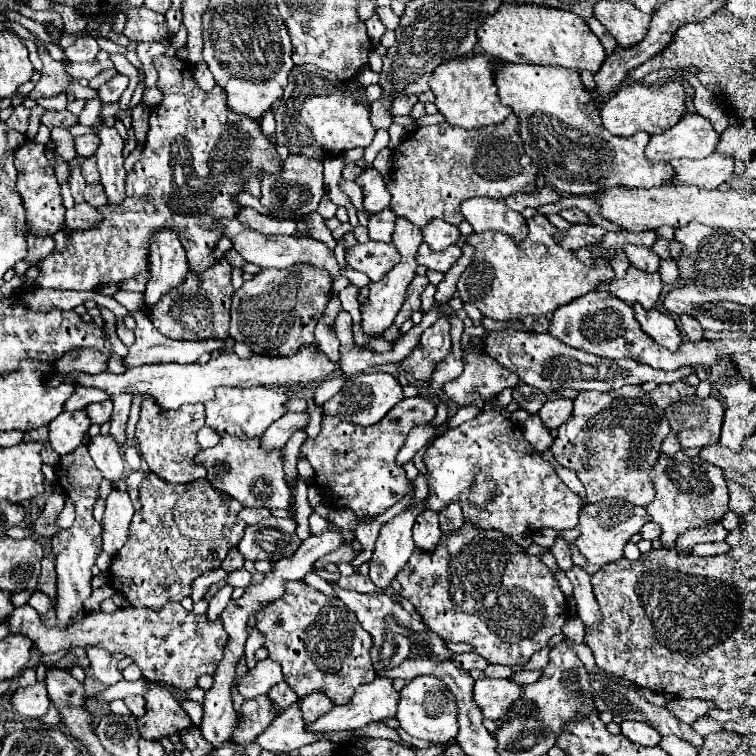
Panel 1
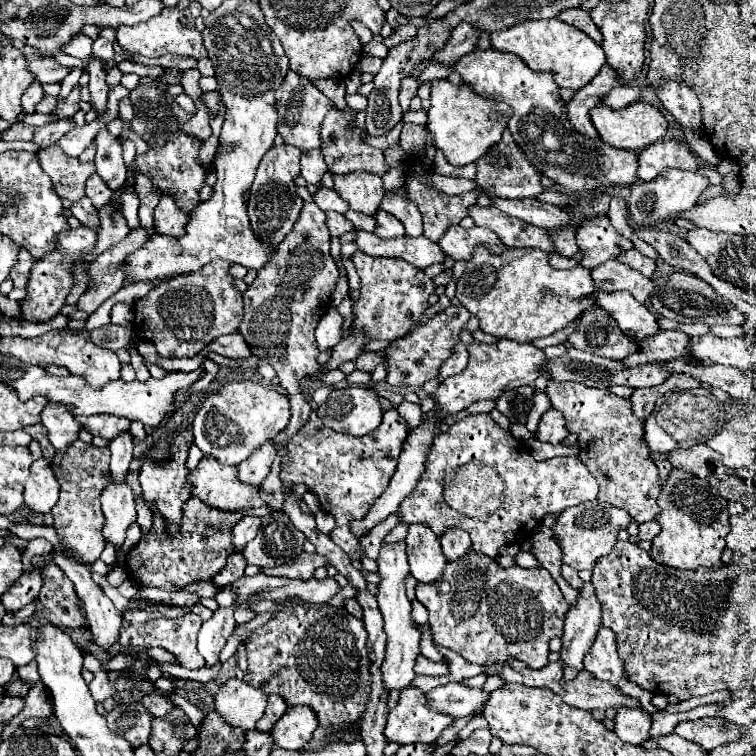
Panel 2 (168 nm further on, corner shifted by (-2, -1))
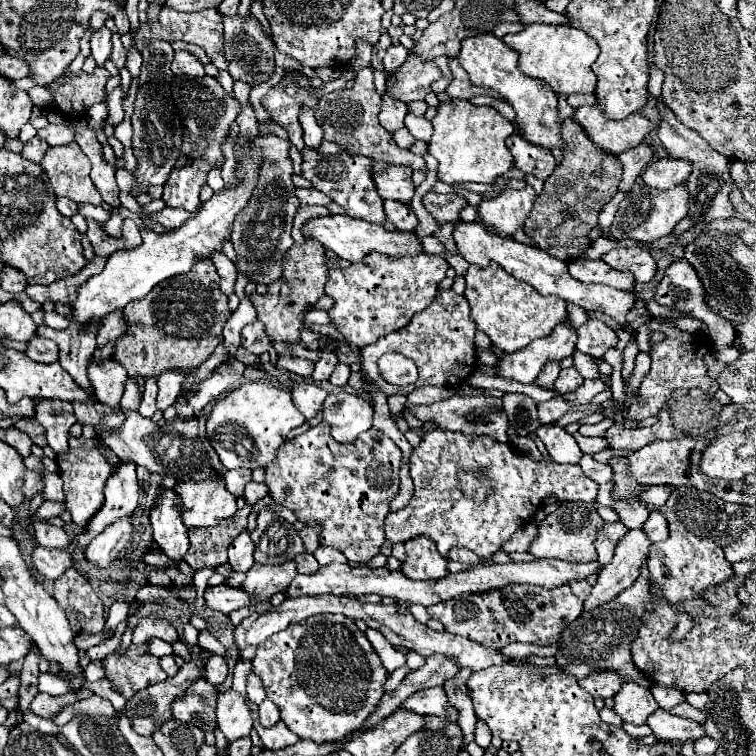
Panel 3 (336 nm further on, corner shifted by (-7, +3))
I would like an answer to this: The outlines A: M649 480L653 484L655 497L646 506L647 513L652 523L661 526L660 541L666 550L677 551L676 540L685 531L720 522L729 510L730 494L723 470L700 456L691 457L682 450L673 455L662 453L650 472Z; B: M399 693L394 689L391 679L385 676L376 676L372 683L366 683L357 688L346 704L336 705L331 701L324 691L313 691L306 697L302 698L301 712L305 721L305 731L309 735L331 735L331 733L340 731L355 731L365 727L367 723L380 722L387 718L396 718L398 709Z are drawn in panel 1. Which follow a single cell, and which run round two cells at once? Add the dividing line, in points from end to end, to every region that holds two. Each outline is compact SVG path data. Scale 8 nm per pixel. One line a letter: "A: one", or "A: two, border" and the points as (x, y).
A: one
B: two, border (335, 706), (320, 716), (305, 724)

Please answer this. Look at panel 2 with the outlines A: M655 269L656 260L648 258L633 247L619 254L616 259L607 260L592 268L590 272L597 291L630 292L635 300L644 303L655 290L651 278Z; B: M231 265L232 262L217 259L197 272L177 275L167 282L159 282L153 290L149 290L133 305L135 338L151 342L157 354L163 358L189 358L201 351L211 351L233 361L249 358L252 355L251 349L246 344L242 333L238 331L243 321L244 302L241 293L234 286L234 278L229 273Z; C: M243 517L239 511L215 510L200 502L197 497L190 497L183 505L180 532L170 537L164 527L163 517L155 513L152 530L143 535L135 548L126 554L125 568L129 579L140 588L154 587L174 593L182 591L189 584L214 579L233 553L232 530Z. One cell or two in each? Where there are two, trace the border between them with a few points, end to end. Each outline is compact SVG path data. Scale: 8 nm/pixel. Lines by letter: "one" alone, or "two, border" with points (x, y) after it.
A: two, border (616, 260), (633, 268), (650, 277)
B: two, border (237, 331), (220, 335), (204, 350)
C: one

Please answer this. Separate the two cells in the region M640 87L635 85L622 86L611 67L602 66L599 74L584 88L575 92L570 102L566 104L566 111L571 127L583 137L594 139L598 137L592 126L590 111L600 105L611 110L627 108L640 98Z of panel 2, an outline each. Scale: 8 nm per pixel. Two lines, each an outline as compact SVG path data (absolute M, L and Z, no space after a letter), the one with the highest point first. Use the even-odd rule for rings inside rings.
M602 66L599 74L584 88L575 92L570 102L566 104L566 111L571 127L583 137L594 139L598 137L595 127L592 126L590 111L600 105L602 97L610 92L614 86L620 86L618 77L611 67Z
M635 85L614 86L614 88L611 88L610 92L607 92L607 94L602 97L600 106L611 108L611 110L627 108L627 106L638 101L640 98L640 89L640 87L635 87Z

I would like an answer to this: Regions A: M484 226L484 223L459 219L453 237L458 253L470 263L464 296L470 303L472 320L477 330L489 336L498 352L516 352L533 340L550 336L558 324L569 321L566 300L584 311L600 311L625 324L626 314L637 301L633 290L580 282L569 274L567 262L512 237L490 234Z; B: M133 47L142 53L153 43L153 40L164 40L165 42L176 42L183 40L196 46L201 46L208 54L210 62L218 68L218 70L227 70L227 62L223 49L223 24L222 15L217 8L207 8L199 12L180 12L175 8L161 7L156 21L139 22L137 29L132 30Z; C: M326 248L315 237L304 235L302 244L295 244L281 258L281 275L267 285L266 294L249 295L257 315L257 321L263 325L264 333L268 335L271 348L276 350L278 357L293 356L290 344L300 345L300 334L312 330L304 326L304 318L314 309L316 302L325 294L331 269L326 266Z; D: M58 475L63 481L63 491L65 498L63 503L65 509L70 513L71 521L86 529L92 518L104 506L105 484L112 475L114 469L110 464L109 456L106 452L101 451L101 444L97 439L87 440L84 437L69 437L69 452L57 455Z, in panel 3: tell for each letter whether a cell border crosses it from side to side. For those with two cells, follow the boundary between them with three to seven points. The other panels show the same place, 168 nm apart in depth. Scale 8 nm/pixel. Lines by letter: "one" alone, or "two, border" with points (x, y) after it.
A: two, border (470, 265), (483, 267), (495, 261), (510, 274), (527, 281), (542, 295), (565, 300)
B: one
C: one
D: one

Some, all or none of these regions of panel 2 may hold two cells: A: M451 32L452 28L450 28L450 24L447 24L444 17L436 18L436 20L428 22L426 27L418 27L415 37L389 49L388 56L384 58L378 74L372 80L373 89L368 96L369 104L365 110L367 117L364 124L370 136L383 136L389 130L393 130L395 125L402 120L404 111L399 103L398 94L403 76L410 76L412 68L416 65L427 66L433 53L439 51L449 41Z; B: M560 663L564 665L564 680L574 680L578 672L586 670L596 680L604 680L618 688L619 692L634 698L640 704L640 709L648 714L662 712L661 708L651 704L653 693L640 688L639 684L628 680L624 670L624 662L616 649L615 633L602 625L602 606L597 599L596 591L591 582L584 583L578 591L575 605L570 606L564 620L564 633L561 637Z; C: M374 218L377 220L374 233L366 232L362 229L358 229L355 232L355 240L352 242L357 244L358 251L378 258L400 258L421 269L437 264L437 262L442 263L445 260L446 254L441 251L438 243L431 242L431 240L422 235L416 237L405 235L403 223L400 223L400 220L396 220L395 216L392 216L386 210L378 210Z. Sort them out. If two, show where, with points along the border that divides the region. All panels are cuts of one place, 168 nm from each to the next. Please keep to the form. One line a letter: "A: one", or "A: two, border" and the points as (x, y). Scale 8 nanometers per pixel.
A: one
B: two, border (601, 624), (596, 631), (590, 648), (582, 659), (583, 668)
C: two, border (373, 233), (384, 238), (404, 235)

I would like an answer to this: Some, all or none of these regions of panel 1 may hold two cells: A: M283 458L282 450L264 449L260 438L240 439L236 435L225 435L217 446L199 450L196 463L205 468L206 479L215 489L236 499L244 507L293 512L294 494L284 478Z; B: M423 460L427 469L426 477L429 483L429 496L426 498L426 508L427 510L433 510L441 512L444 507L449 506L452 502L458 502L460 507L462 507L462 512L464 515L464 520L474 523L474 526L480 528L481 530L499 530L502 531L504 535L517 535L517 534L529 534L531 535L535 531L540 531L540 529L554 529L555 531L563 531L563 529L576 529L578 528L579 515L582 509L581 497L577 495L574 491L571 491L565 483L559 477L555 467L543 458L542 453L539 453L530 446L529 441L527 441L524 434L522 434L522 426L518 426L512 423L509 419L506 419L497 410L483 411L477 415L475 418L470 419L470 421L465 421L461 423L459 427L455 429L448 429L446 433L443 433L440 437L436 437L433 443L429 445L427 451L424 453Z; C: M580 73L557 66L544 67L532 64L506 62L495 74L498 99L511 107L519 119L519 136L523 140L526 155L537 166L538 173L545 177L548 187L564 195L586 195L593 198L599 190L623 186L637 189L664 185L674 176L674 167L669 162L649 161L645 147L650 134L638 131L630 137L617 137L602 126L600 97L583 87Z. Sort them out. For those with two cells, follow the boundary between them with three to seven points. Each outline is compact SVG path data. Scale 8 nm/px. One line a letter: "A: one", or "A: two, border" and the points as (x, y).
A: one
B: one
C: one

